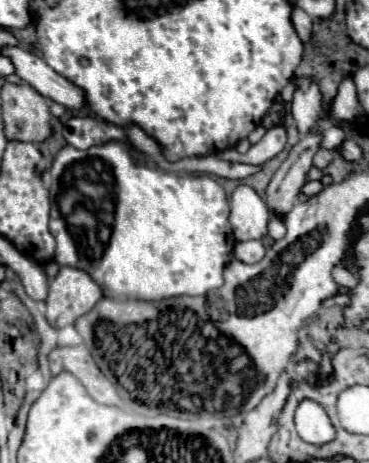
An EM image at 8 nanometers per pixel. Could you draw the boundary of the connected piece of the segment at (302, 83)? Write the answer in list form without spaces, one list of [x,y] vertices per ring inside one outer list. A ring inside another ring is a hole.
[[[301,77],[297,79],[297,83],[299,83],[299,89],[295,91],[291,113],[297,123],[299,133],[307,135],[323,111],[323,97],[321,97],[319,87],[311,79]]]

